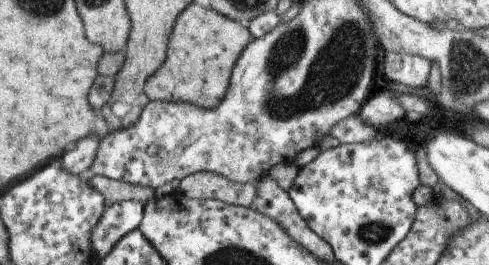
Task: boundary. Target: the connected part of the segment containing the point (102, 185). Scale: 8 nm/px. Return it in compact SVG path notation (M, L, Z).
M93 176L91 184L114 204L134 200L147 202L154 198L155 189L148 186L135 186L122 180L113 180L104 176Z

